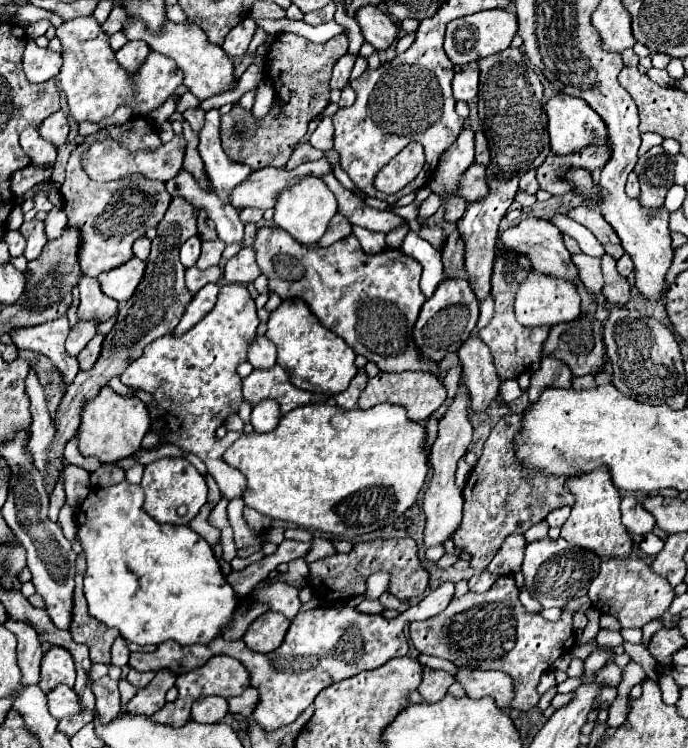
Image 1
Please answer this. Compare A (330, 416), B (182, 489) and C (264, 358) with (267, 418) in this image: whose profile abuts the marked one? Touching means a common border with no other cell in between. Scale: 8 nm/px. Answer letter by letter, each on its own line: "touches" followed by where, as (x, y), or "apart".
A: touches (269, 430)
B: apart
C: apart

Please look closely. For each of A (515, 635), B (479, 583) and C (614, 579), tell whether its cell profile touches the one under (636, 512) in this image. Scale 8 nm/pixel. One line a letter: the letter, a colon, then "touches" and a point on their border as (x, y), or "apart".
A: apart
B: apart
C: apart

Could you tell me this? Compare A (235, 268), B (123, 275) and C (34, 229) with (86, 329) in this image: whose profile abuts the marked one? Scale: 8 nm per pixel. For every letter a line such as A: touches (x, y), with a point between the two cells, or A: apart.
A: apart
B: apart
C: apart

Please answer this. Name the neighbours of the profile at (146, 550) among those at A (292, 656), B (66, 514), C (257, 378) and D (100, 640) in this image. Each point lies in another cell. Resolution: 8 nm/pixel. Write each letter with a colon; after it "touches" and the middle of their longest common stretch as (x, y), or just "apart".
A: touches (188, 644)
B: touches (77, 530)
C: apart
D: touches (87, 602)

